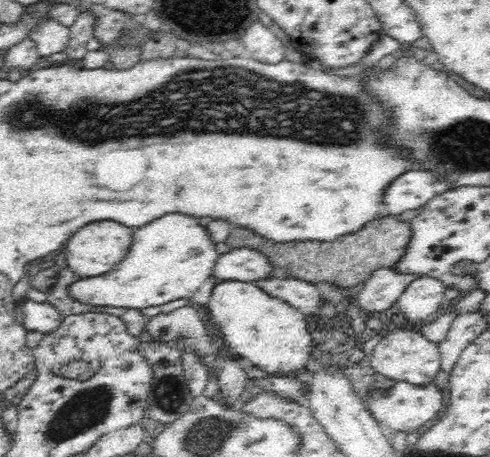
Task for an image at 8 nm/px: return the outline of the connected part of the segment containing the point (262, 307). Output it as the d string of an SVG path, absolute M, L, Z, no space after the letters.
M228 278L216 282L207 308L226 337L229 355L248 358L274 375L306 368L315 343L310 335L311 326L306 326L304 318L309 319L289 302L279 300L254 282Z

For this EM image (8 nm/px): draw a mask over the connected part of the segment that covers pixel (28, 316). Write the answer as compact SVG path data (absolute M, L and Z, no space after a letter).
M21 300L20 319L27 329L40 330L46 334L54 330L63 320L60 310L50 301Z

